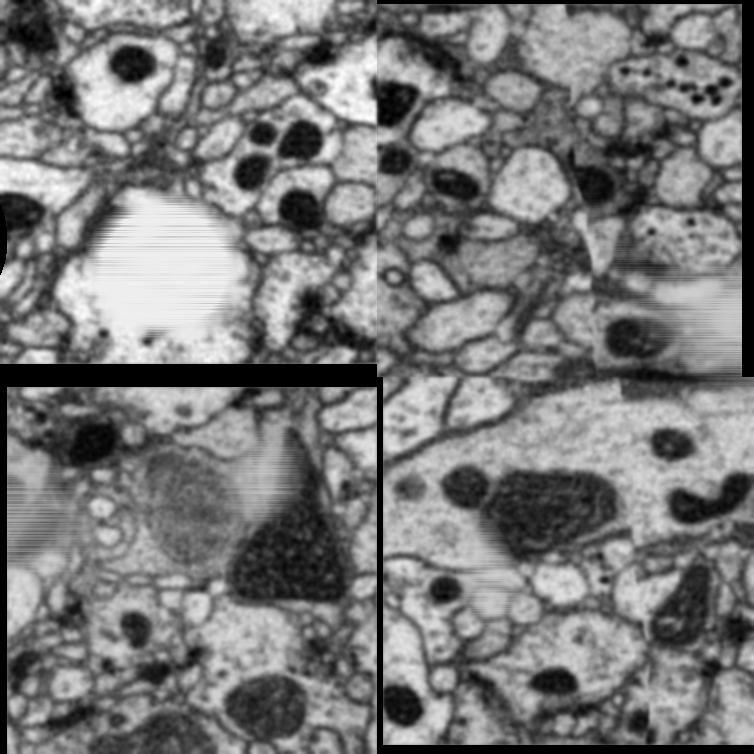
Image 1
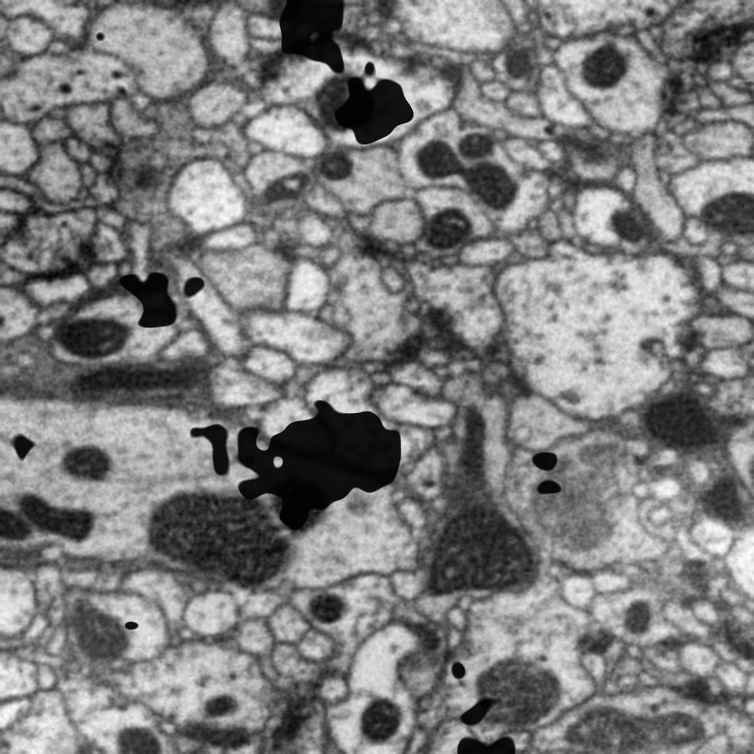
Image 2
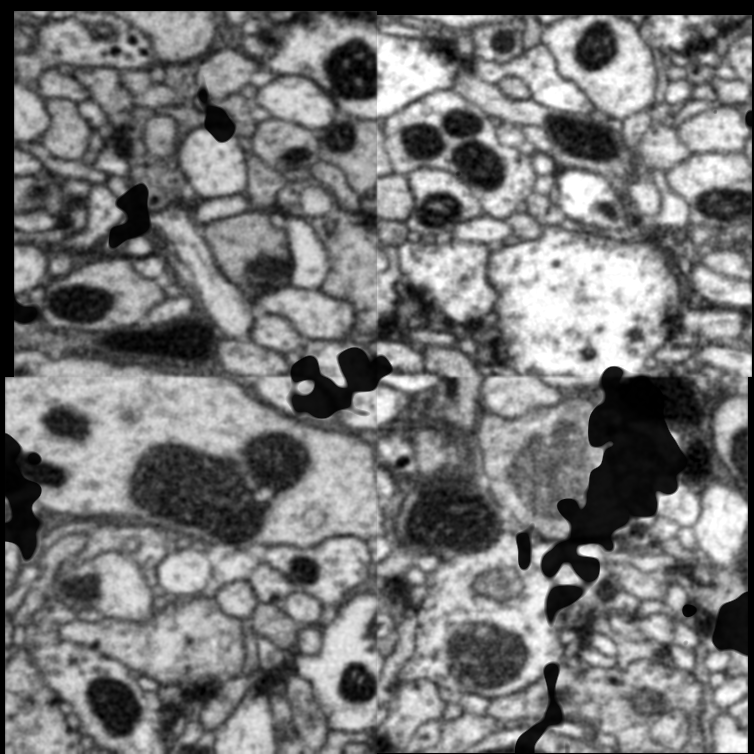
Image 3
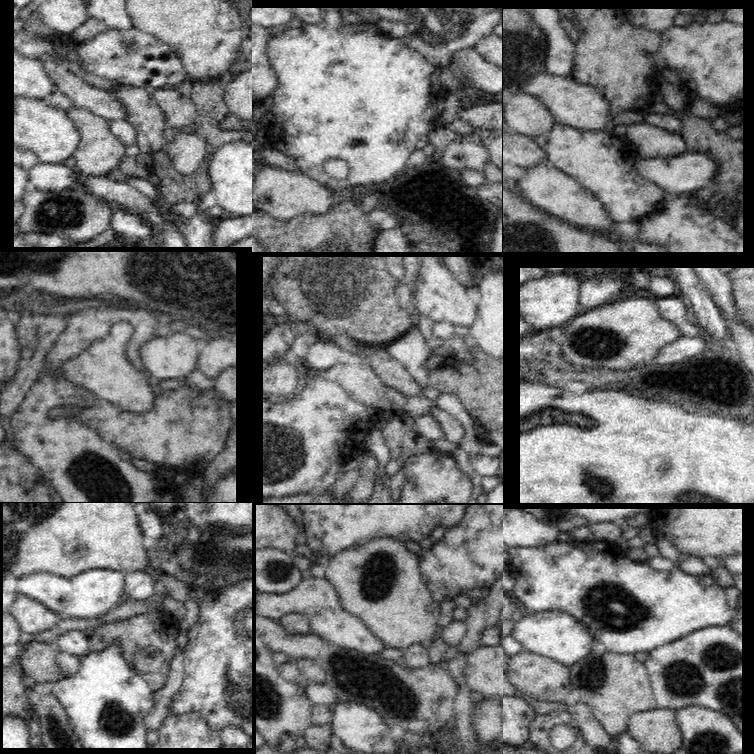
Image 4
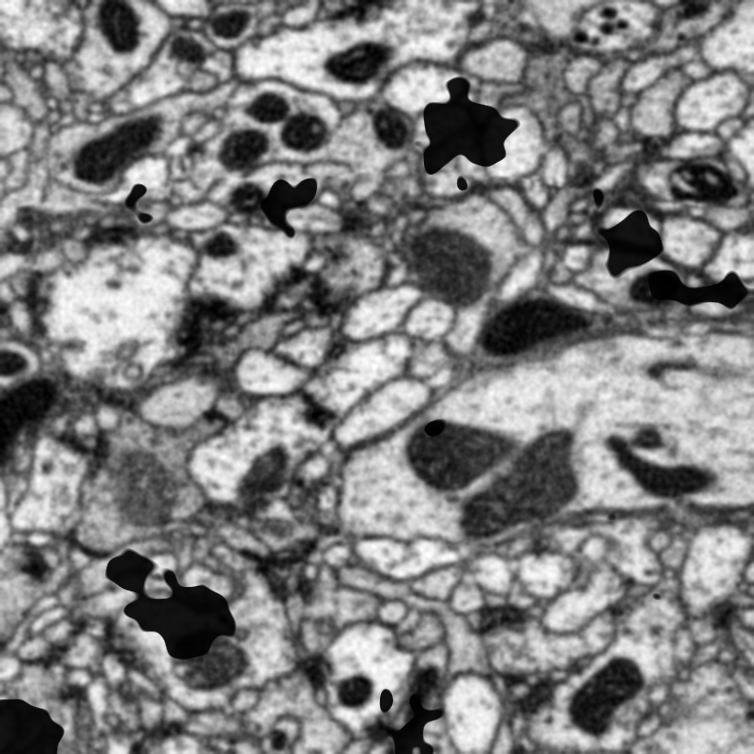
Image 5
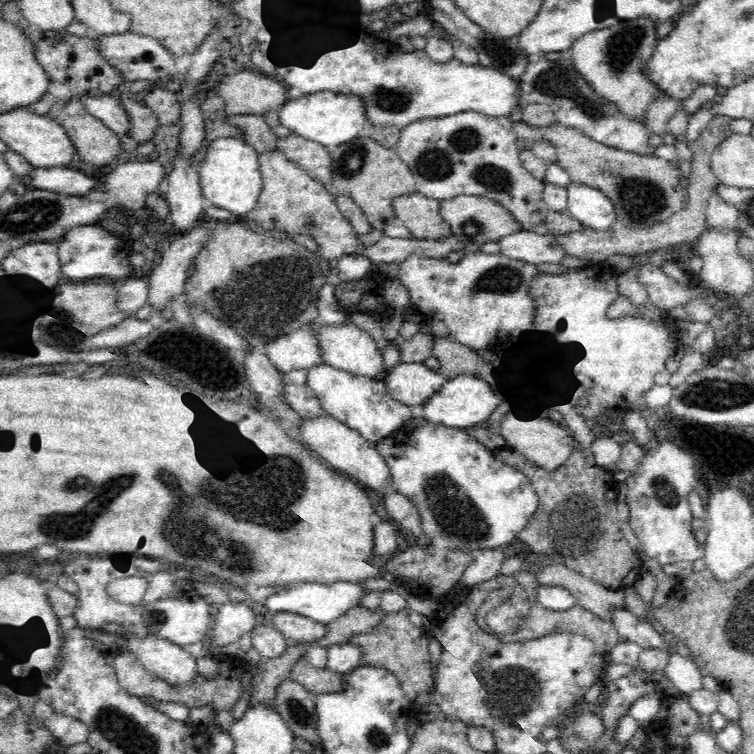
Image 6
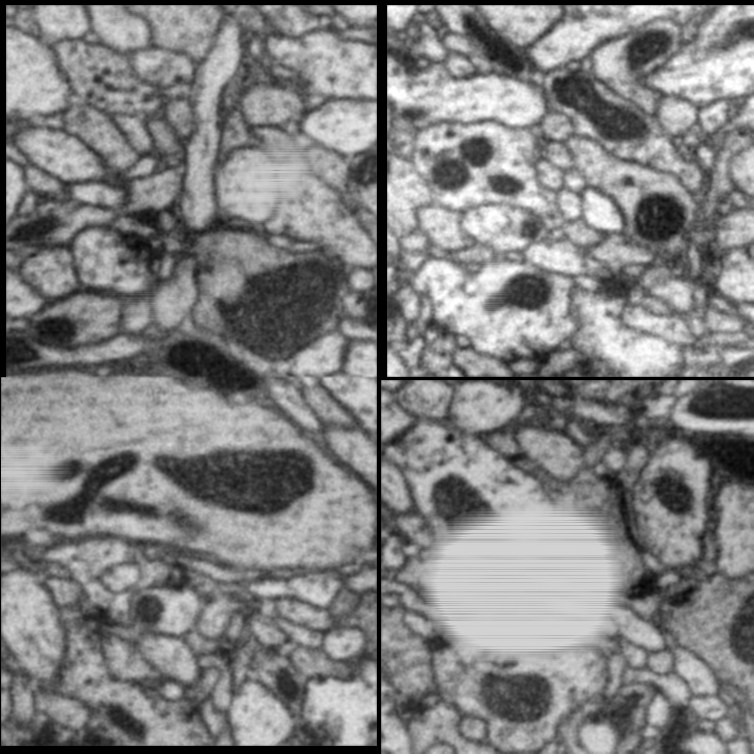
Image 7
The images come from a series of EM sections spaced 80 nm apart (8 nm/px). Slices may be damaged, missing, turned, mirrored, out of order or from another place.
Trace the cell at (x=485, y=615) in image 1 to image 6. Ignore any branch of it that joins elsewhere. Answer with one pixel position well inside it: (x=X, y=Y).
(x=297, y=630)

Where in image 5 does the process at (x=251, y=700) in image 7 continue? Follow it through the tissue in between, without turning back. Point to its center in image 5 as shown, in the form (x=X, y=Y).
(x=471, y=709)

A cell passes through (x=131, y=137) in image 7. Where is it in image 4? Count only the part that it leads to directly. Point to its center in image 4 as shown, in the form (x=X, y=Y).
(x=99, y=102)

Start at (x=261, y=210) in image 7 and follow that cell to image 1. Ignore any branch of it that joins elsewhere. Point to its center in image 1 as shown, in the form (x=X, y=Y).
(x=532, y=183)

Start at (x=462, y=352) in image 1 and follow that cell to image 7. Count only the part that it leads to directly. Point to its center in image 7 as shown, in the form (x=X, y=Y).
(x=317, y=361)

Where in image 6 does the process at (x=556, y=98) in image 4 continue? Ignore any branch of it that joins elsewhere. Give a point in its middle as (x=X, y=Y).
(x=346, y=347)

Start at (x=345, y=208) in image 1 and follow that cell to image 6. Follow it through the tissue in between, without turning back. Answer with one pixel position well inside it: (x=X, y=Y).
(x=421, y=215)

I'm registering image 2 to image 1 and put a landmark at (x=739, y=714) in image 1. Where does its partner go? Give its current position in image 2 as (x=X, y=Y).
(x=42, y=732)

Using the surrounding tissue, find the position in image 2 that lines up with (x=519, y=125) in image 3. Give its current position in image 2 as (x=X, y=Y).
(x=531, y=142)

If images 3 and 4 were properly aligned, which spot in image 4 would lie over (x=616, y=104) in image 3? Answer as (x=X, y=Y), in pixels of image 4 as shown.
(x=395, y=641)

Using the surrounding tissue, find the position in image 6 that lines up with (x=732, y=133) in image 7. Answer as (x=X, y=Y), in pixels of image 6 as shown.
(x=716, y=123)

